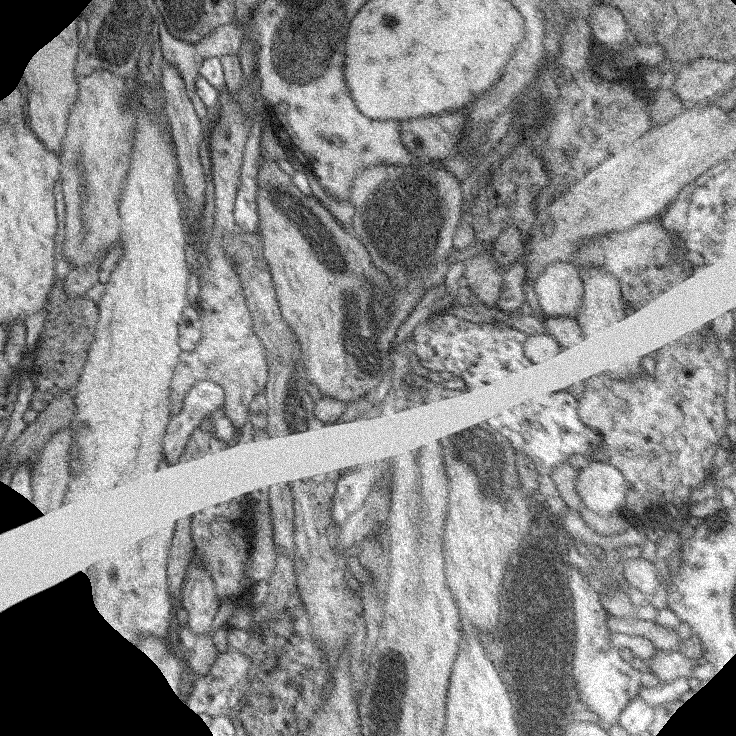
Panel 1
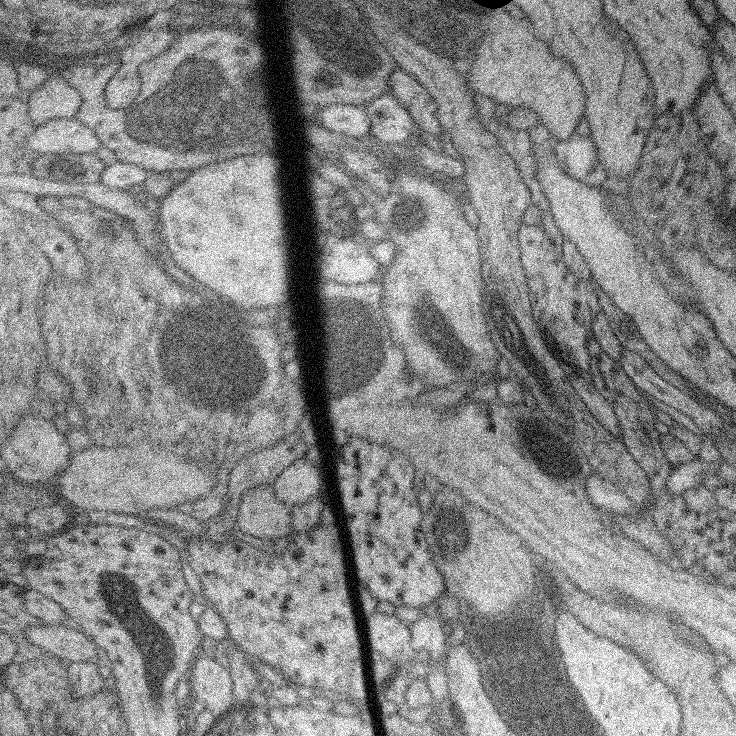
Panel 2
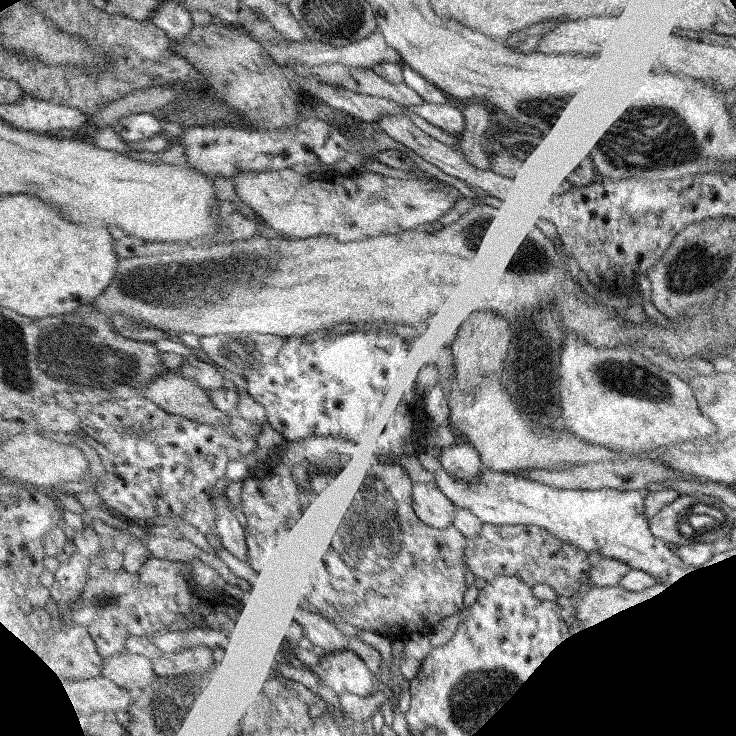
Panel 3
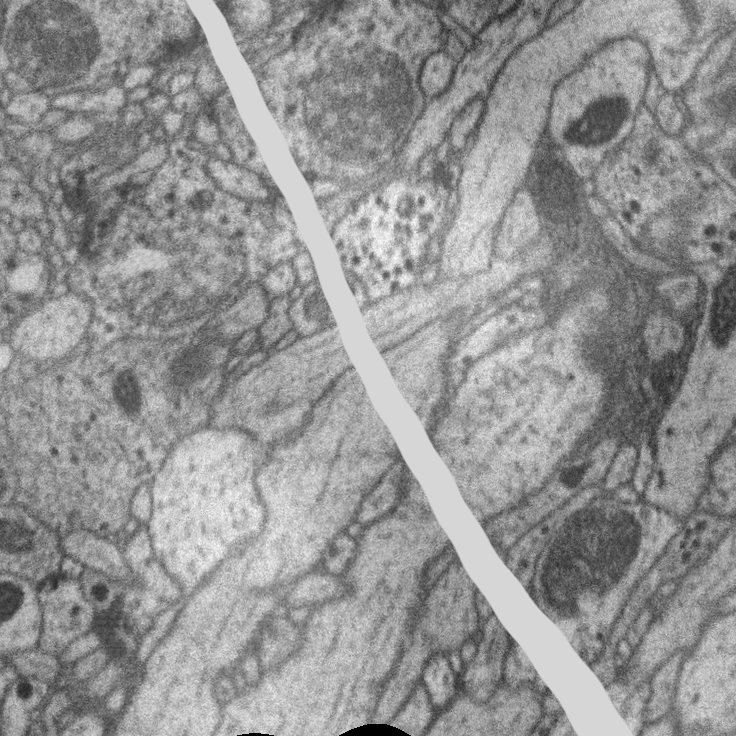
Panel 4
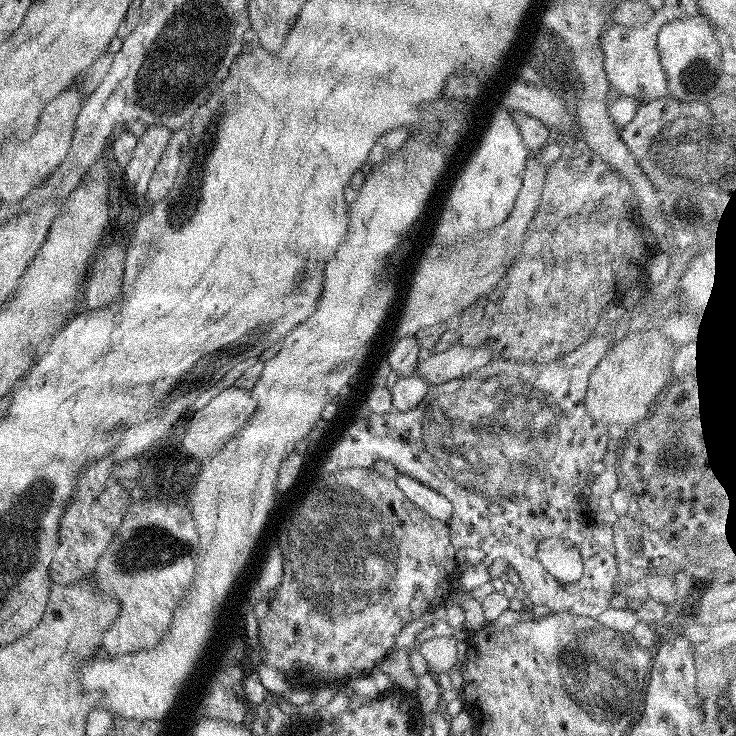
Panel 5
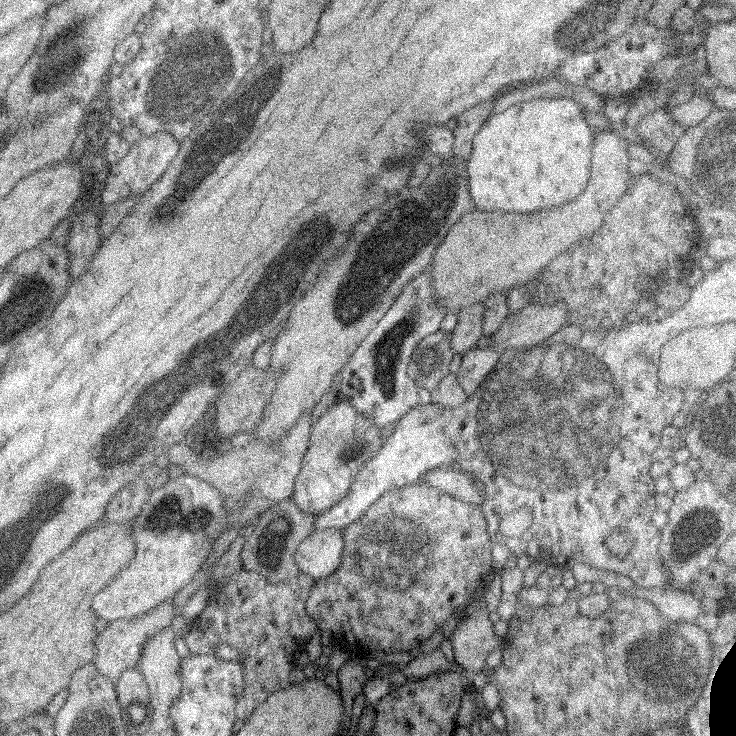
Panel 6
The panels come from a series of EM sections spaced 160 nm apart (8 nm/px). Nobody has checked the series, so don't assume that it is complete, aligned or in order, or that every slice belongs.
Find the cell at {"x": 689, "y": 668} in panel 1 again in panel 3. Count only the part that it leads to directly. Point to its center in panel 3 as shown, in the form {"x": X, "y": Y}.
{"x": 608, "y": 571}

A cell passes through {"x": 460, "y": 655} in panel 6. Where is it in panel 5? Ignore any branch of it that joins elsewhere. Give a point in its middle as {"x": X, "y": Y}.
{"x": 440, "y": 653}

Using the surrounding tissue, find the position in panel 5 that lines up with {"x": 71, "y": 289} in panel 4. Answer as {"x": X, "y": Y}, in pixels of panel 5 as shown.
{"x": 587, "y": 438}

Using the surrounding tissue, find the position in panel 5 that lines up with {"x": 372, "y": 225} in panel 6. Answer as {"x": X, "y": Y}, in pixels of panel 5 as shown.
{"x": 359, "y": 266}

